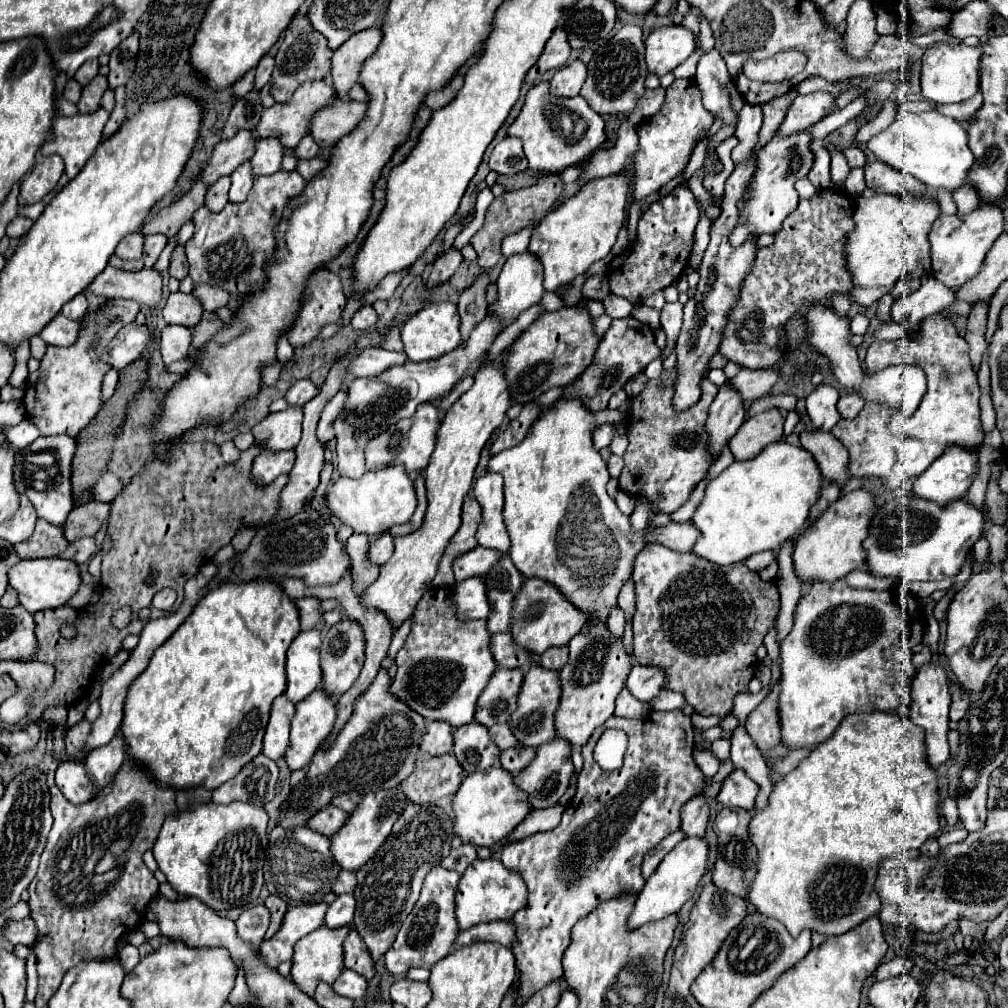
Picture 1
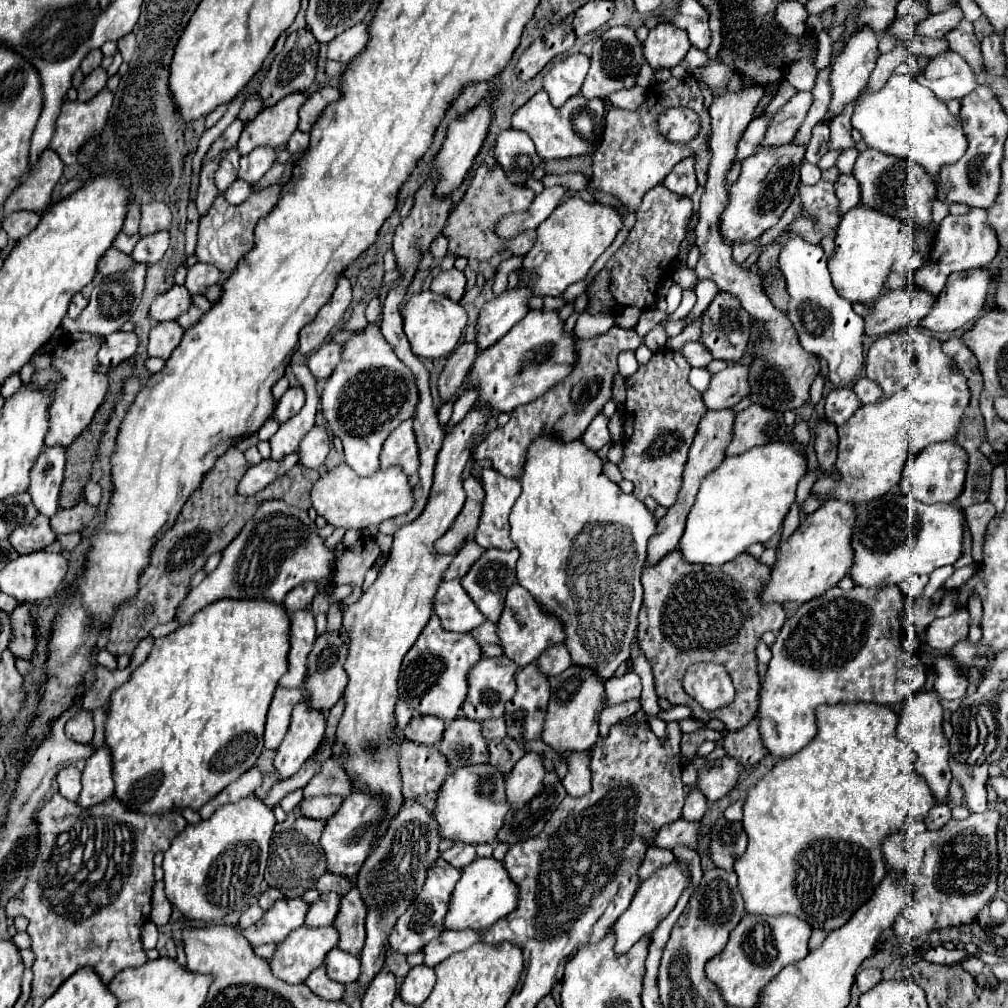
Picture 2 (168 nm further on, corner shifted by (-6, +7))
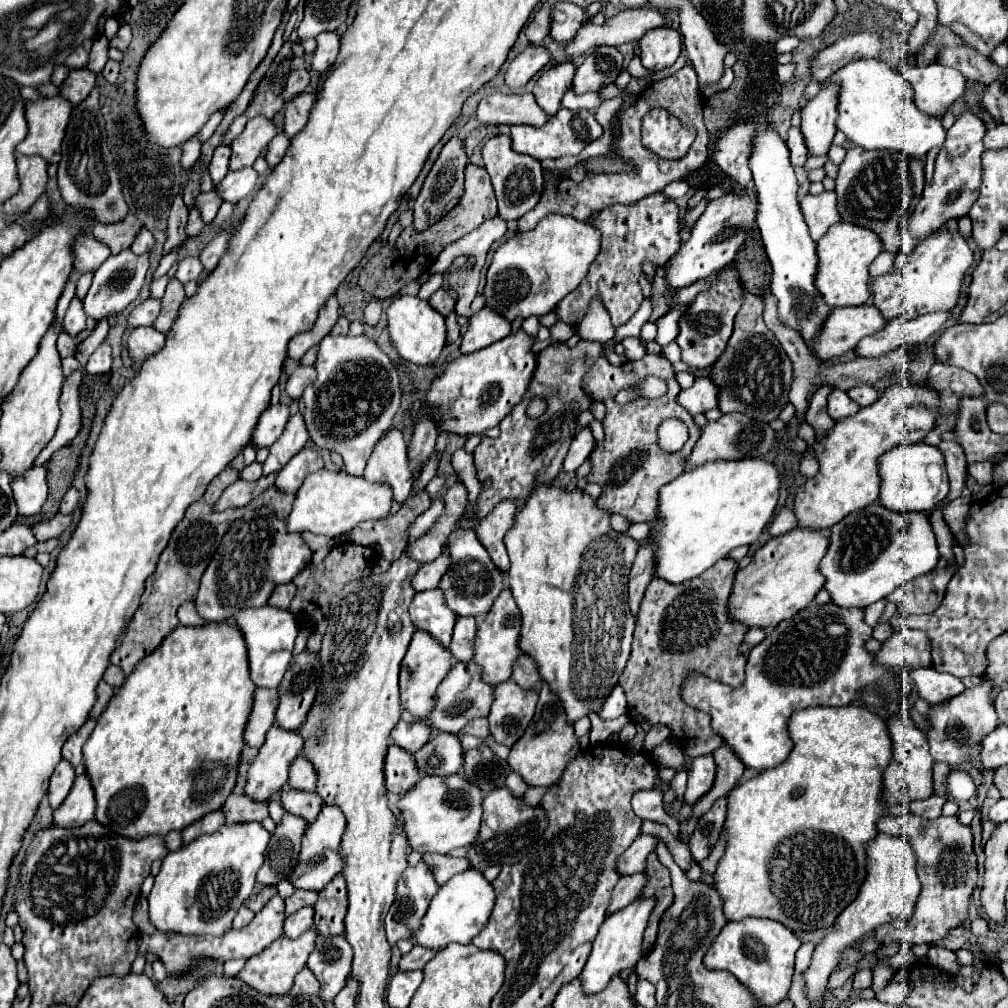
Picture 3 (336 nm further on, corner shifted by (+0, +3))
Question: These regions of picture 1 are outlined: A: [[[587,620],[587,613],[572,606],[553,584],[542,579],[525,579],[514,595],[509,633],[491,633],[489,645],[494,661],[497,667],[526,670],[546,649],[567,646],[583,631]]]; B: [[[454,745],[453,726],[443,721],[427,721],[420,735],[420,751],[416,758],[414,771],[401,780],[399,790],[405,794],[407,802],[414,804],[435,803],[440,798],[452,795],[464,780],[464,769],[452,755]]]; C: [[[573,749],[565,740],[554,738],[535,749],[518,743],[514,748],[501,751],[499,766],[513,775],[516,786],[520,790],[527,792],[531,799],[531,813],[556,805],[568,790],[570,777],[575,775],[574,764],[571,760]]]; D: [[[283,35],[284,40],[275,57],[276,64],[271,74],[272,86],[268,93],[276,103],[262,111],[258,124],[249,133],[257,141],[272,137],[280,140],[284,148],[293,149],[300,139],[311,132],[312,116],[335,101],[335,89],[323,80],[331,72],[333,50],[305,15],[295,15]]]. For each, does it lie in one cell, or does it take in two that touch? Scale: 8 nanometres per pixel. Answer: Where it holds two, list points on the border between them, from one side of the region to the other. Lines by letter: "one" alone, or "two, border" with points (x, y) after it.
A: two, border (509, 633), (516, 643), (534, 657)
B: two, border (419, 753), (428, 755), (450, 754)
C: two, border (535, 749), (534, 755), (527, 765), (513, 775)
D: two, border (322, 80), (307, 80), (285, 101), (276, 103)

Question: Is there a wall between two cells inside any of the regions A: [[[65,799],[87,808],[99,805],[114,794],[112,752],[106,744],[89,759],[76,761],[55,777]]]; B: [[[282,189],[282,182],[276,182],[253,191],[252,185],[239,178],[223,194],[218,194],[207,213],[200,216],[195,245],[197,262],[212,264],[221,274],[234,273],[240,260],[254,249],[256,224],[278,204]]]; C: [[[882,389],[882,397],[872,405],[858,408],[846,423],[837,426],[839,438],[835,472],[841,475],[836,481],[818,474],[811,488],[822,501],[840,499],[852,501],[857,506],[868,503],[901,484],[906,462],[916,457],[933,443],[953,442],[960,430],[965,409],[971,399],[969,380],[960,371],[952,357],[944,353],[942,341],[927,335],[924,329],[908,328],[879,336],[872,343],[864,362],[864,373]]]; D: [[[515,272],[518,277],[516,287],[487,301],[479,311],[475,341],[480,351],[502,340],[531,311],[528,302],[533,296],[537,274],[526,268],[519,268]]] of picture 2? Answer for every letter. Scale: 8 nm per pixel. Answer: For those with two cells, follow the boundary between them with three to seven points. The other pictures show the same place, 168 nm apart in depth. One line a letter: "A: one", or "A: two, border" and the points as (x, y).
A: two, border (85, 760), (80, 781), (77, 801)
B: two, border (253, 191), (239, 204), (230, 203), (223, 194)
C: one
D: one

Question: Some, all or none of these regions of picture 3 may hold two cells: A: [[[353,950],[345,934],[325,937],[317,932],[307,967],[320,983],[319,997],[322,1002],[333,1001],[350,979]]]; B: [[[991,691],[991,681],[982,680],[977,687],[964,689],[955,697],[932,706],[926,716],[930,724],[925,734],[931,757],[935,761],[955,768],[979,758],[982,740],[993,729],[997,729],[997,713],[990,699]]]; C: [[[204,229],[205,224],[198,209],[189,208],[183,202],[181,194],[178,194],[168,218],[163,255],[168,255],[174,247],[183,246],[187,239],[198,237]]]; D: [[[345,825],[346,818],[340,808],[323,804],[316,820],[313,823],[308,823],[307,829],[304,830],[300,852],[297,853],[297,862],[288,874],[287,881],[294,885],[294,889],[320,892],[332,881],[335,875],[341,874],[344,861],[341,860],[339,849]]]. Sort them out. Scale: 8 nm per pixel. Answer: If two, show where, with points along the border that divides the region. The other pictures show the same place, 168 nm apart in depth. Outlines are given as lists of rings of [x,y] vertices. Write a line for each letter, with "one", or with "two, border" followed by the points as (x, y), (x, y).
A: one
B: one
C: two, border (189, 208), (184, 225), (184, 232), (189, 237)
D: one

